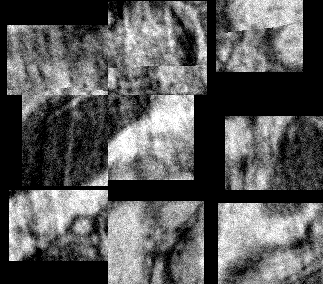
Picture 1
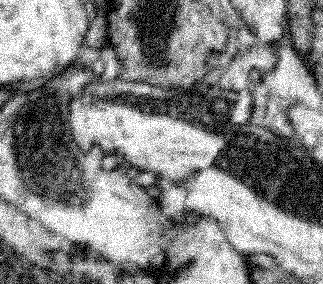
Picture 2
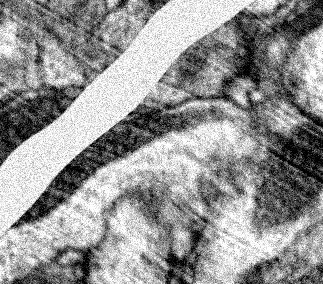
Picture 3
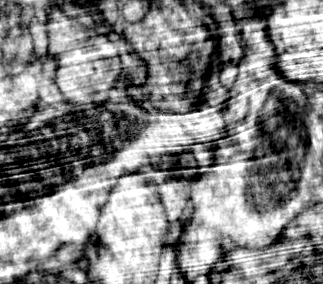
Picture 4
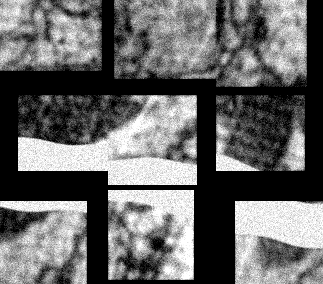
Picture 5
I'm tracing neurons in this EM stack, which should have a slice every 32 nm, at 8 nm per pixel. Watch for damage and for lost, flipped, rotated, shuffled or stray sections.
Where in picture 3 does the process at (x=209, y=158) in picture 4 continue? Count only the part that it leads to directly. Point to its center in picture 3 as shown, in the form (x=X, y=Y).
(x=225, y=185)

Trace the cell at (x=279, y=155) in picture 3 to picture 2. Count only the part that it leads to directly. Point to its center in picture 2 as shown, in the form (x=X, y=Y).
(x=24, y=149)

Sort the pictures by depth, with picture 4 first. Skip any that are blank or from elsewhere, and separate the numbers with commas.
4, 1, 5, 3, 2

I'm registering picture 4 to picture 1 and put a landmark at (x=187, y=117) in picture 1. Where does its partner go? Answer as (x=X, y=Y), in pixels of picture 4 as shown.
(x=186, y=139)

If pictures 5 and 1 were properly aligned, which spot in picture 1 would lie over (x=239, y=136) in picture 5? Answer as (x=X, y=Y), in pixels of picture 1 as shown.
(x=278, y=185)

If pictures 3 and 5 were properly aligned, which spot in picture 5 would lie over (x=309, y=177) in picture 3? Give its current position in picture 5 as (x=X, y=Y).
(x=273, y=139)

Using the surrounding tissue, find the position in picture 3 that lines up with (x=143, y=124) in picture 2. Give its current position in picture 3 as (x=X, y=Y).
(x=195, y=140)

